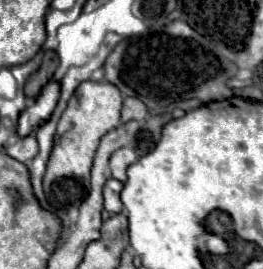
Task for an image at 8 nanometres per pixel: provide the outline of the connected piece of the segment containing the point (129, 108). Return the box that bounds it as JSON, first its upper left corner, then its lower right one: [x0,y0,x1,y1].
[121,97,147,121]

